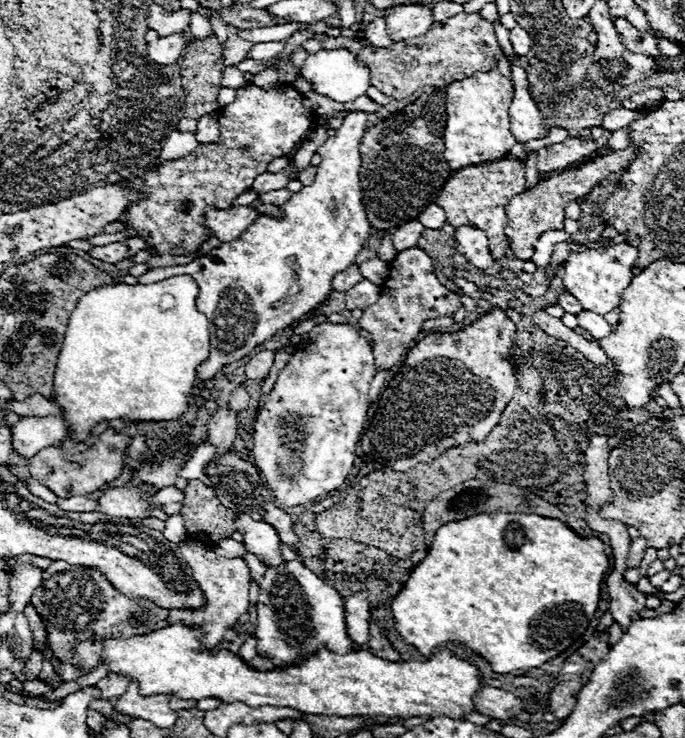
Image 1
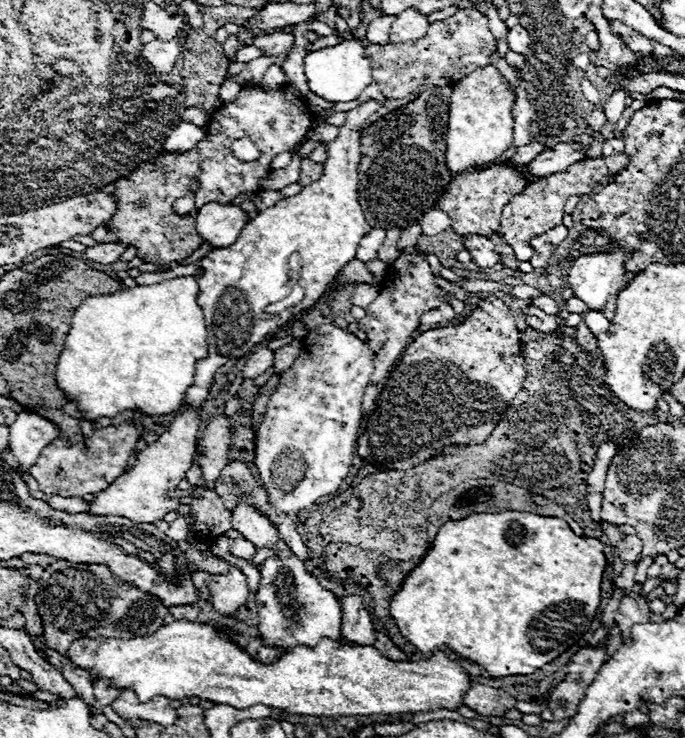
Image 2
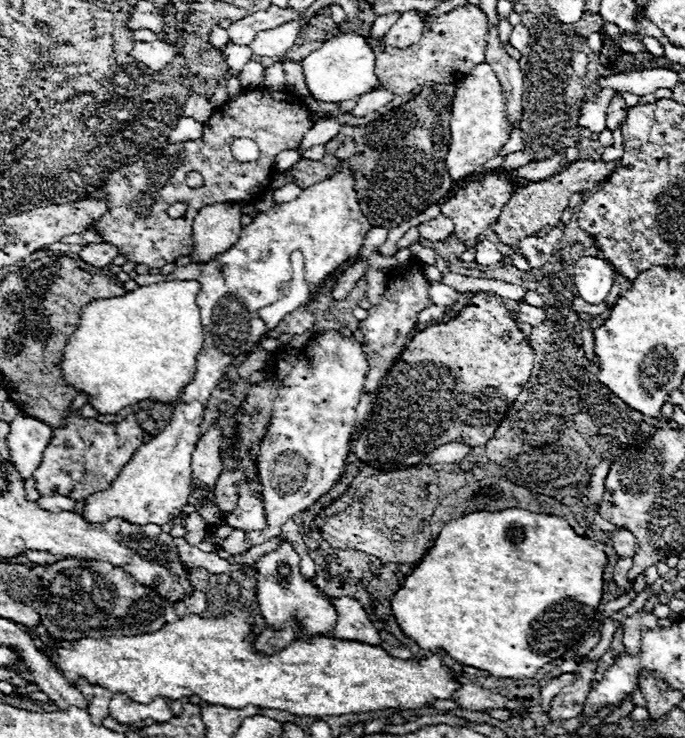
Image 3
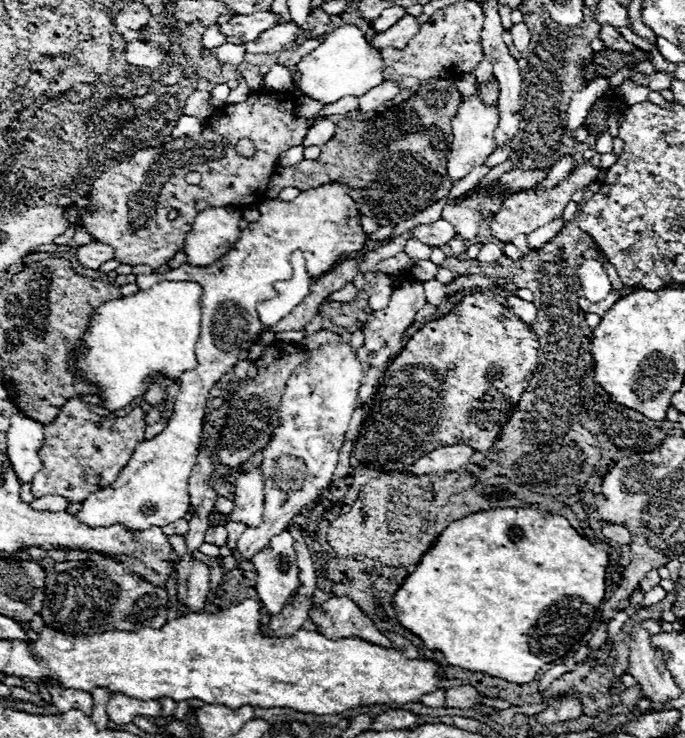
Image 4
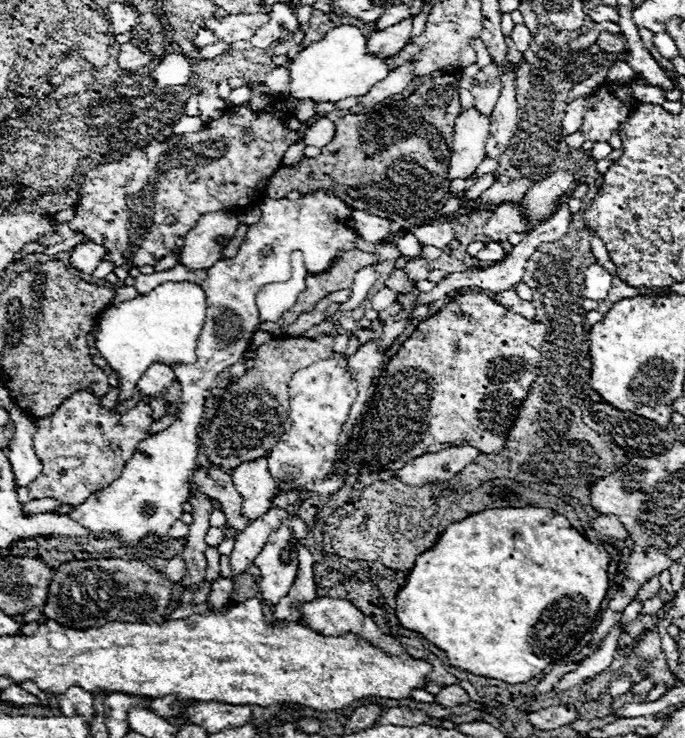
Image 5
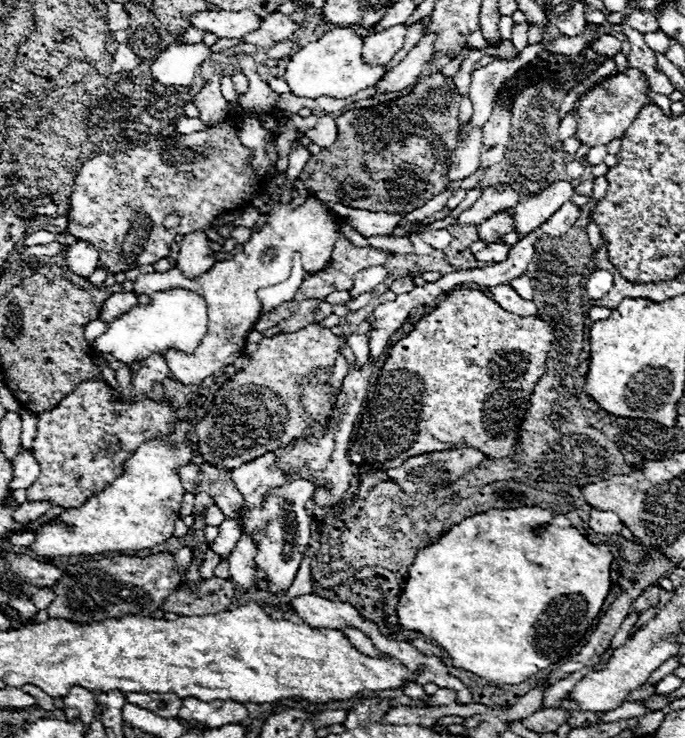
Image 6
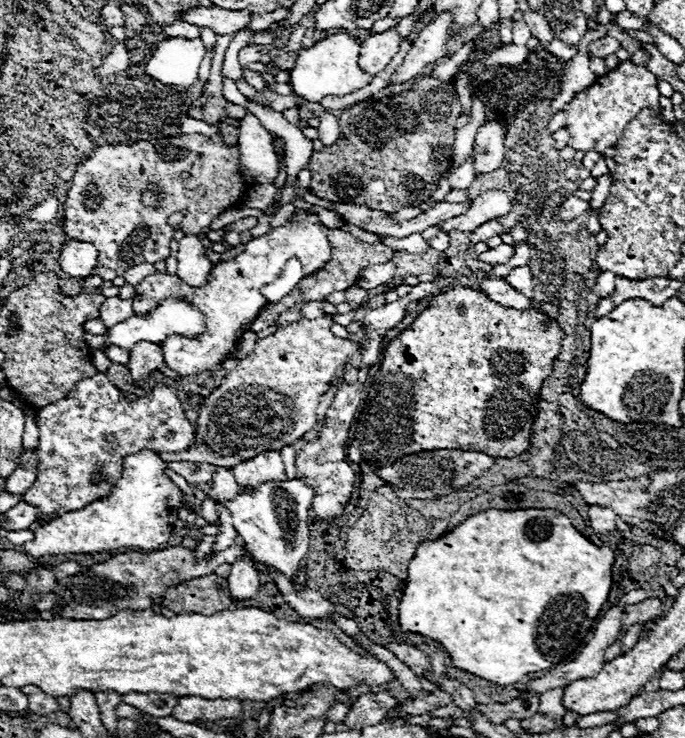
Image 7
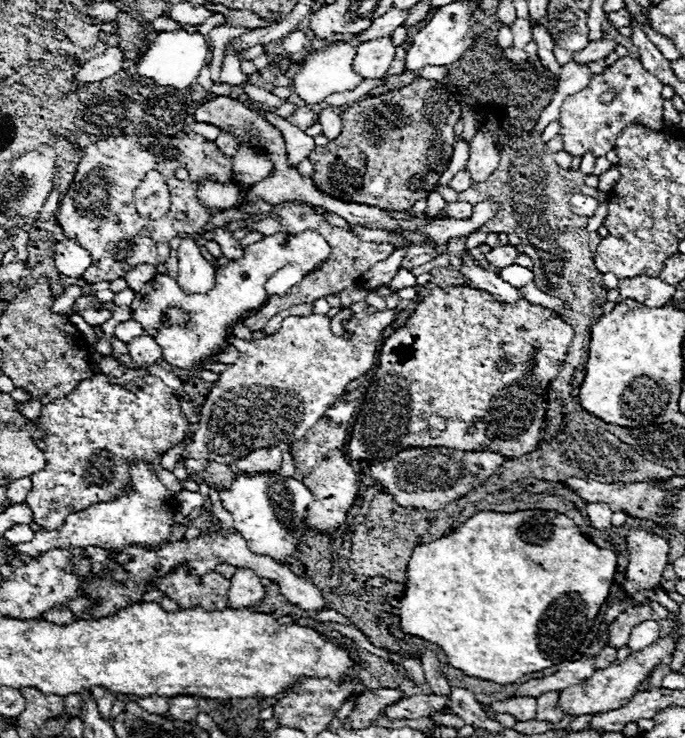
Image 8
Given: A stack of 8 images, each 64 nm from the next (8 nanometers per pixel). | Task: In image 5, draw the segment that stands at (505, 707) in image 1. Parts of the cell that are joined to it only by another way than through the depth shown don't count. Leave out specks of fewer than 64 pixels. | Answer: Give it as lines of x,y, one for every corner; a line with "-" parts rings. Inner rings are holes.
446,686
442,688
438,694
436,694
436,702
446,706
446,708
452,708
452,706
462,706
462,704
468,704
470,702
470,696
464,688
460,686

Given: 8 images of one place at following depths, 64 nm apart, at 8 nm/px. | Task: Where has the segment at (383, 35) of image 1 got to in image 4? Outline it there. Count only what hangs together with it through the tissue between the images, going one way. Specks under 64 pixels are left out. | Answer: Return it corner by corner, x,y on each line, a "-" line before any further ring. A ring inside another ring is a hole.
398,6
384,10
384,12
372,22
374,32
380,34
382,30
388,30
390,26
394,26
394,22
398,22
398,18
402,18
402,14
406,14
406,10
404,10
404,8
398,8

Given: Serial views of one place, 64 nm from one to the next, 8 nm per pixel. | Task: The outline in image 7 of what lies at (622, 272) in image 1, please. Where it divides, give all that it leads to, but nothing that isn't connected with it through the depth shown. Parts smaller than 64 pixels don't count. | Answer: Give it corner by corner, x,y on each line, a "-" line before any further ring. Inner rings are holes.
606,270
606,272
600,272
600,274
596,276
594,292
596,292
600,298
612,294
612,292
614,292
614,278
616,278
614,272
608,272
608,270

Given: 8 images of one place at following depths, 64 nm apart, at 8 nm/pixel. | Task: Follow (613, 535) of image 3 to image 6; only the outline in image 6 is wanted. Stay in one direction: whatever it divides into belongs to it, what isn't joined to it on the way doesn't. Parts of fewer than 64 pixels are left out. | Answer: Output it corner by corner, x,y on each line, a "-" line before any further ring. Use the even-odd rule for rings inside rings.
592,510
590,512
590,528
596,534
620,534
622,532
622,522
620,522
618,514
614,514
614,512

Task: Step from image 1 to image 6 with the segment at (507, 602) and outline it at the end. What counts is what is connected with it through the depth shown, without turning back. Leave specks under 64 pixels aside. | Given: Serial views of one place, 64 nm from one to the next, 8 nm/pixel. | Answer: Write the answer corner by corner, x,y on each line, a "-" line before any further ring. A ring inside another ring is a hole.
492,508
482,514
474,514
460,524
454,524
446,534
438,538
438,542
422,548
422,552
416,554
416,560
412,562
406,578
406,586
398,598
398,618
400,626
404,630
414,630
422,632
424,636
436,640
452,658
452,664
470,670
472,674
478,674
480,678
490,678
492,682
506,682
506,684
520,684
532,674
548,668
550,664
560,662
562,658
570,656
570,652
584,640
584,634
590,630
594,624
596,616
602,610
604,598
608,596
610,590
610,564
612,564
612,554
605,544
592,544
588,542
572,524
568,518
562,514
548,510
548,508
514,508
514,510
500,510

